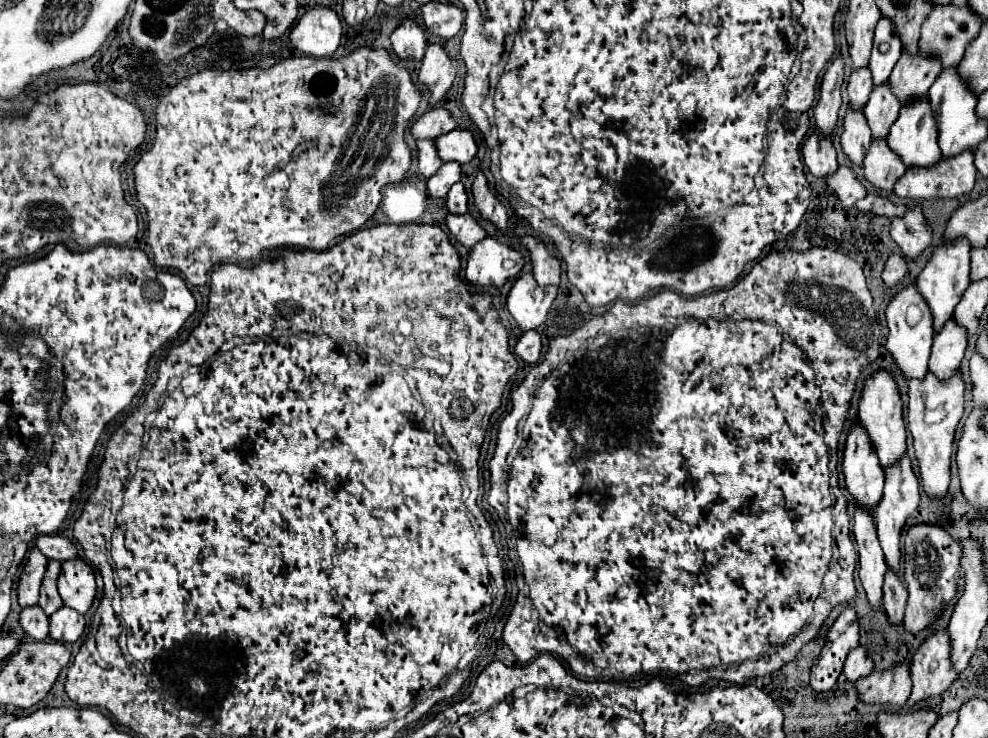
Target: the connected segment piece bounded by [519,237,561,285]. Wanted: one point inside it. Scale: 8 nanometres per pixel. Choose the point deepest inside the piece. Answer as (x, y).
(546, 268)

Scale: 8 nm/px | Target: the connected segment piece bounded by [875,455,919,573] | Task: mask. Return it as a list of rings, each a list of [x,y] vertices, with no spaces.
[[[905,455],[897,465],[885,471],[885,489],[883,489],[883,499],[877,505],[875,513],[875,523],[877,523],[877,533],[879,533],[879,543],[885,553],[885,563],[893,573],[899,573],[901,565],[901,533],[907,525],[907,519],[913,515],[913,511],[919,505],[919,481],[915,473],[911,471],[911,461]]]

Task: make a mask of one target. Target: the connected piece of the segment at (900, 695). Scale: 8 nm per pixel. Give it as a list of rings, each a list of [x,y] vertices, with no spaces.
[[[899,665],[887,671],[873,671],[869,677],[857,681],[857,697],[867,705],[891,705],[895,709],[905,707],[911,693],[909,667]]]

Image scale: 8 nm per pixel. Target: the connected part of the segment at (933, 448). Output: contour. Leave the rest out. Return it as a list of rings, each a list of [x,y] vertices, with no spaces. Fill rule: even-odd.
[[[931,373],[923,381],[909,381],[909,431],[913,435],[913,447],[919,461],[919,477],[923,483],[923,491],[931,501],[941,501],[947,495],[951,473],[951,453],[957,423],[963,415],[965,407],[965,387],[961,381],[961,373],[957,373],[949,381],[939,381]]]

